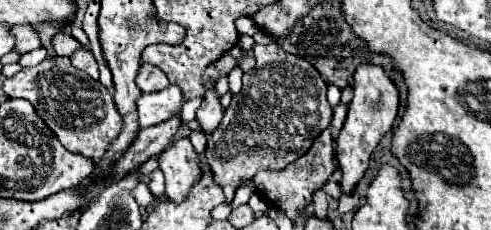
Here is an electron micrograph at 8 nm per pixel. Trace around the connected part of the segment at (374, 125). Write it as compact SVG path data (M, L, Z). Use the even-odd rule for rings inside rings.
M362 63L354 73L352 91L354 99L348 107L348 115L336 143L336 165L342 171L340 187L346 195L352 195L356 183L364 177L372 151L376 149L382 135L386 135L392 129L392 123L398 113L398 91L382 67Z

